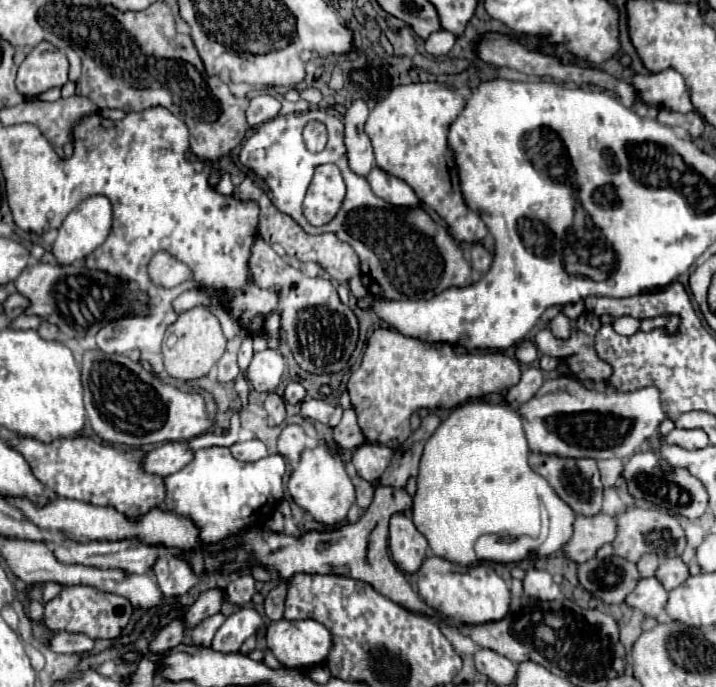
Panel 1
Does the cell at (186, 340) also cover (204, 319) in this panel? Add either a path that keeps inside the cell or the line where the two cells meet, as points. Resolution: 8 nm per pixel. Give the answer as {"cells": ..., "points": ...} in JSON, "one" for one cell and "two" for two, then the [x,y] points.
{"cells":"one","points":[[194,328]]}

